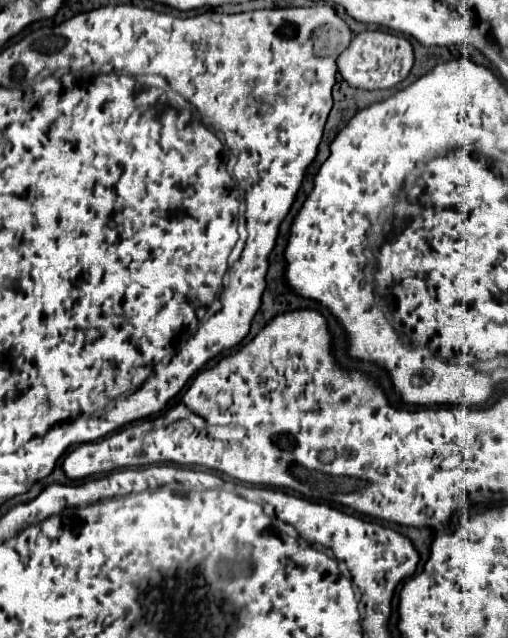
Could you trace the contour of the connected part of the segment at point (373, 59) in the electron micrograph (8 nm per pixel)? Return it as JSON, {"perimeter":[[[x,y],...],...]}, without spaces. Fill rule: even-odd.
{"perimeter":[[[387,30],[364,31],[356,35],[350,47],[338,59],[340,75],[358,89],[388,89],[406,79],[414,65],[414,53],[408,39]]]}

